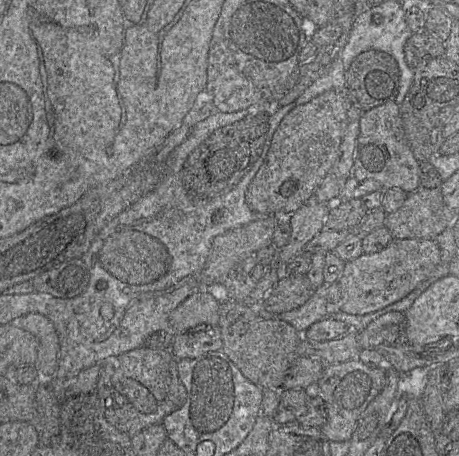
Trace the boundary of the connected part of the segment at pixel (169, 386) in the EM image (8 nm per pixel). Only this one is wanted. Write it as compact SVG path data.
M140 347L116 357L109 357L100 365L95 395L108 423L132 437L143 429L162 423L169 414L186 402L187 393L177 372L177 359L170 350Z

